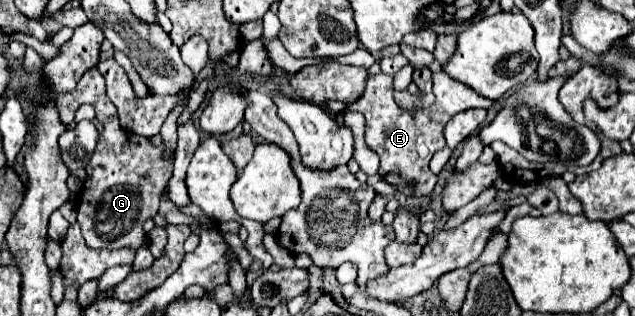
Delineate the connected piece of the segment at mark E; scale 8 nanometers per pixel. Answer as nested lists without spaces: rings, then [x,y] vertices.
[[[383,72],[369,76],[363,96],[349,104],[349,110],[361,112],[365,116],[365,142],[381,158],[379,176],[405,196],[429,196],[433,192],[437,176],[429,170],[429,160],[437,150],[445,148],[443,126],[447,120],[463,110],[489,108],[493,104],[493,100],[479,98],[479,94],[475,94],[469,86],[453,82],[453,78],[447,78],[443,72],[433,72],[431,80],[435,102],[429,108],[403,110],[397,106],[393,100],[393,80]]]

